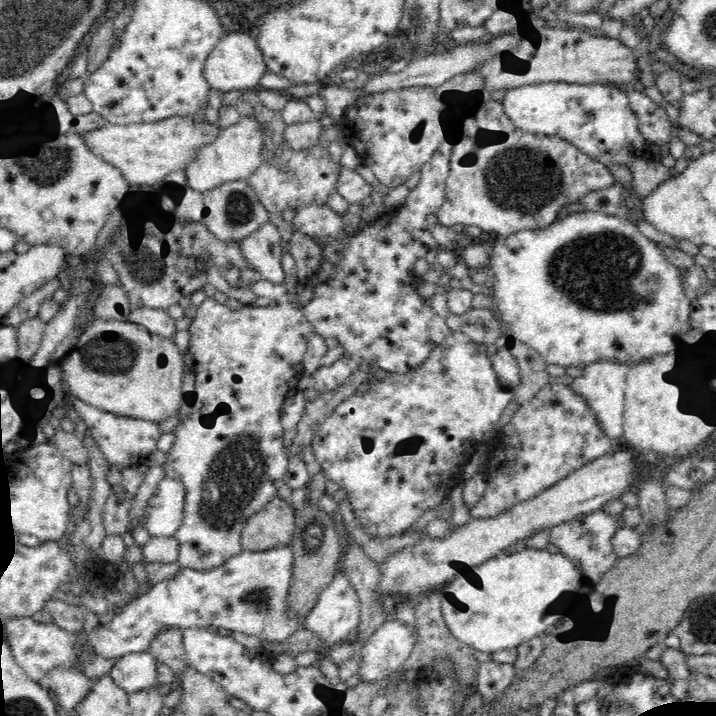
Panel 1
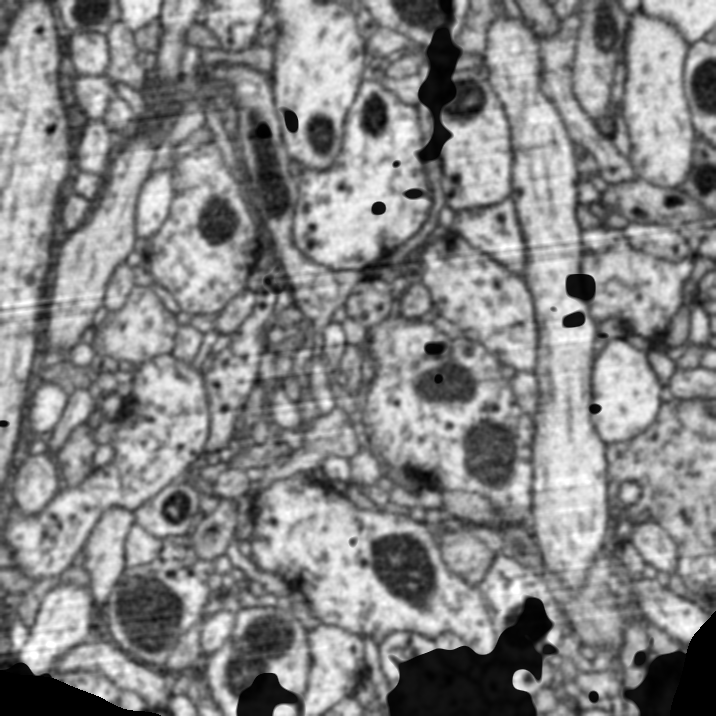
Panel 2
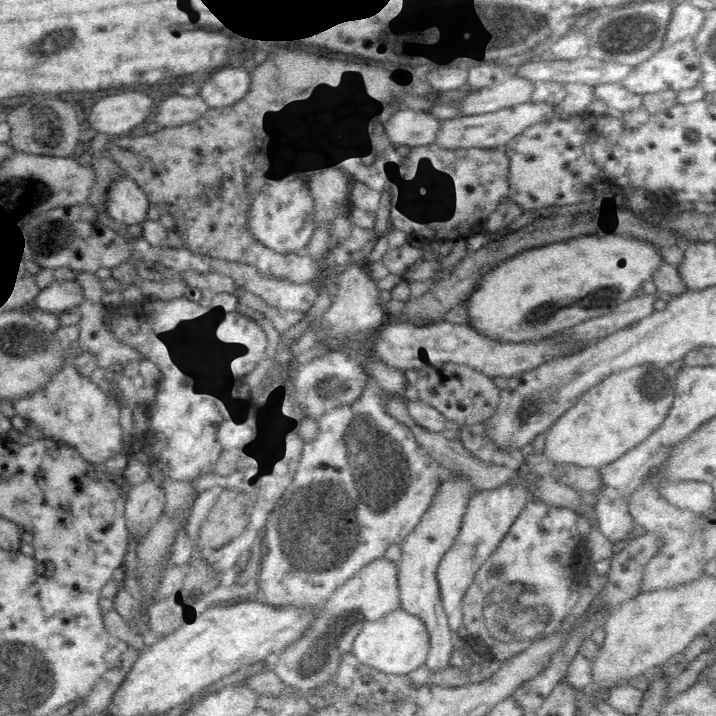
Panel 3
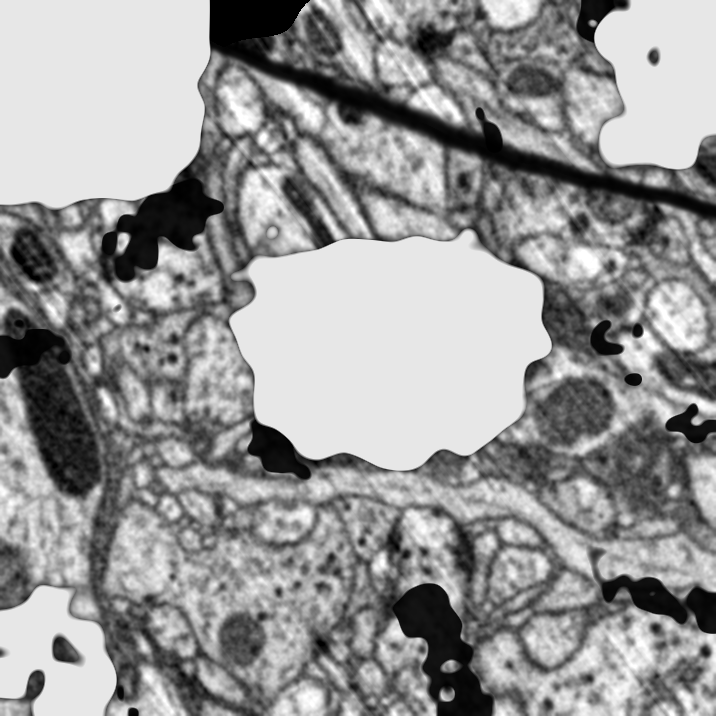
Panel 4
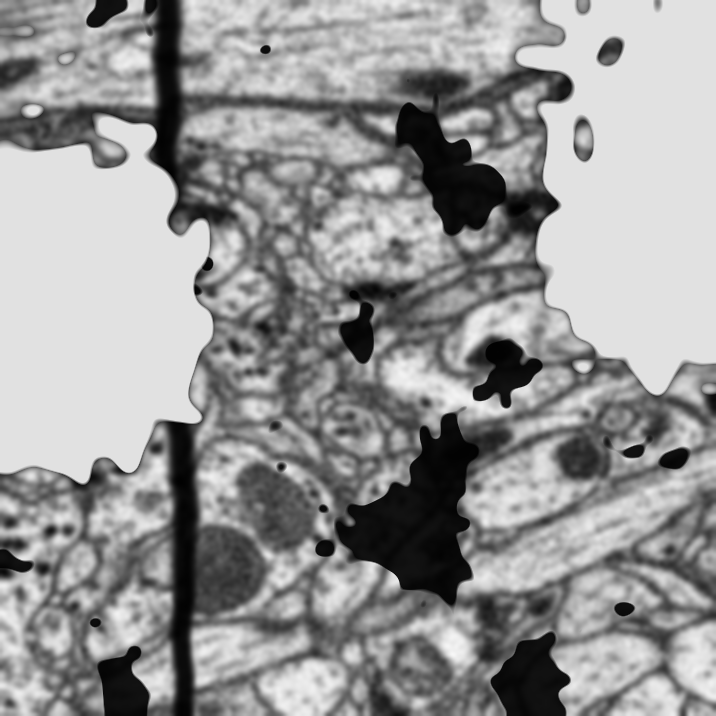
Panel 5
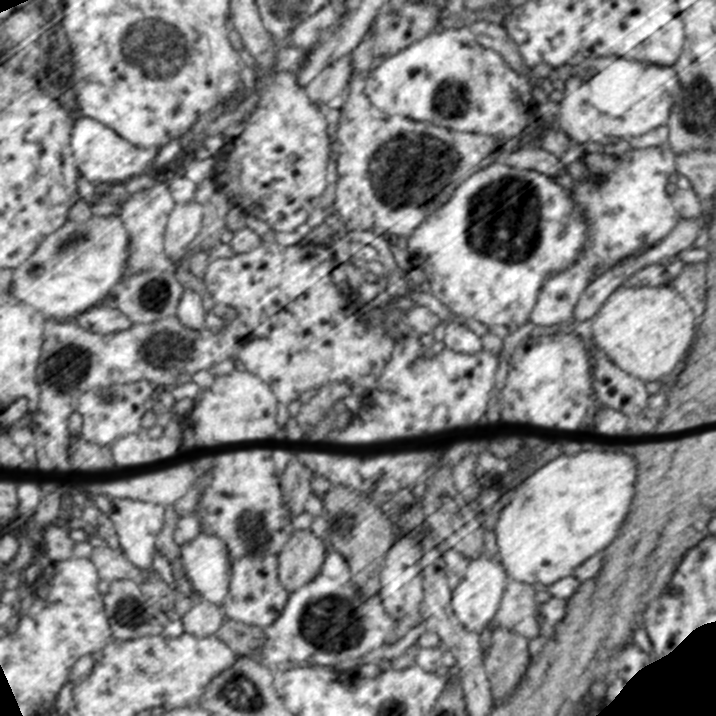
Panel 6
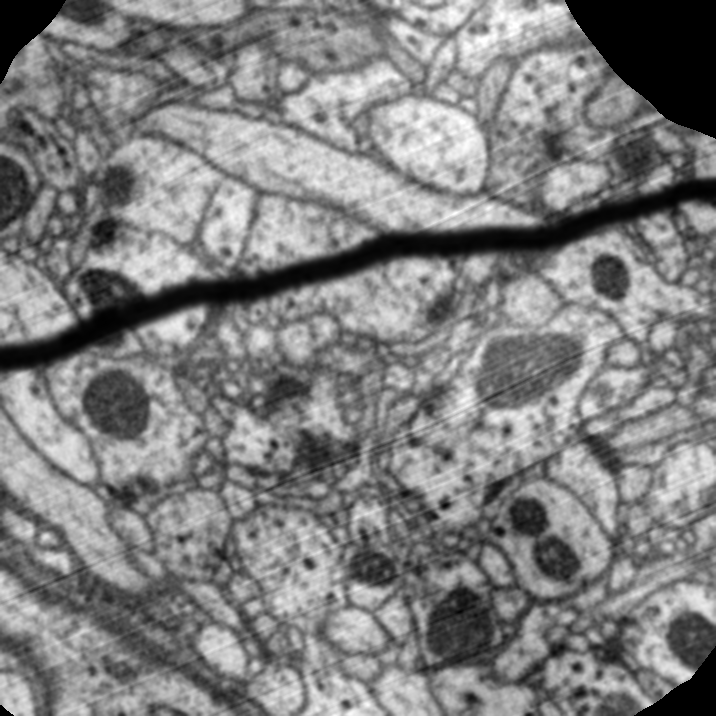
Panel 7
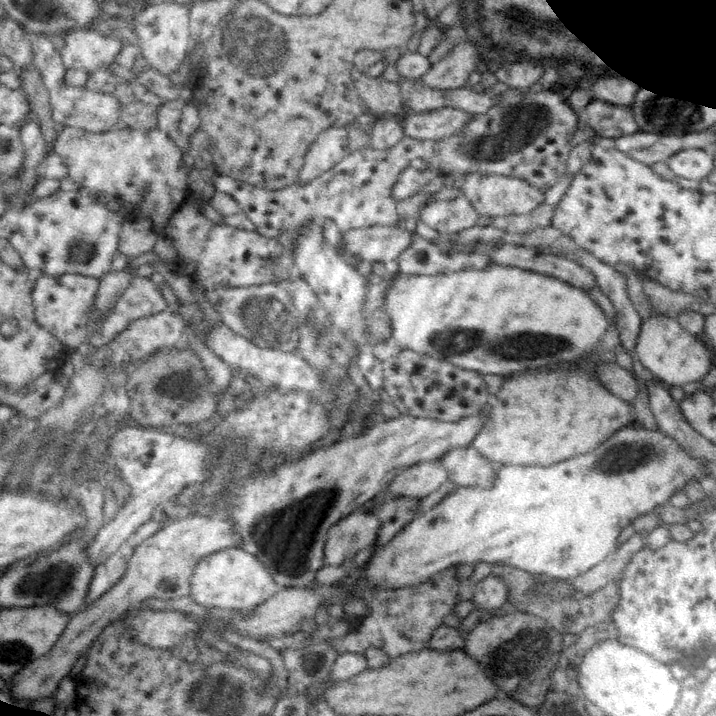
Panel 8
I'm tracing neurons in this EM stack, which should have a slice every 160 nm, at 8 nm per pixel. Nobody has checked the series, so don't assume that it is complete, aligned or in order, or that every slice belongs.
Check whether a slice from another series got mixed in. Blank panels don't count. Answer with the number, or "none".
none

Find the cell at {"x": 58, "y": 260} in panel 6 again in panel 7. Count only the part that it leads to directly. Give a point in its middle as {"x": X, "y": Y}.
{"x": 406, "y": 695}

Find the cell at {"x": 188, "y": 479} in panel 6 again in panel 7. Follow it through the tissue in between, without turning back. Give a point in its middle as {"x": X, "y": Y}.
{"x": 555, "y": 545}

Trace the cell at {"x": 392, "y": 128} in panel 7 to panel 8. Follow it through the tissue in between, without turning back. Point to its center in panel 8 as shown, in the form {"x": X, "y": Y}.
{"x": 232, "y": 579}

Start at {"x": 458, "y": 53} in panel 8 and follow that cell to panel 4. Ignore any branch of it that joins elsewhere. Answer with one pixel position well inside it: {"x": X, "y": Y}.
{"x": 674, "y": 561}

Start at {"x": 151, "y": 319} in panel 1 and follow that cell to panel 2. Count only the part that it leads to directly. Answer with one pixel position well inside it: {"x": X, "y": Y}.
{"x": 216, "y": 629}

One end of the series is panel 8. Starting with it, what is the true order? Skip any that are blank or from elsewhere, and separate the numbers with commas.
8, 4, 3, 5, 2, 7, 1, 6

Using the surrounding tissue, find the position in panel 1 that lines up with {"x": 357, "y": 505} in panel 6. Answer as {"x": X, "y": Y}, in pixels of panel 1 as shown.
{"x": 337, "y": 509}

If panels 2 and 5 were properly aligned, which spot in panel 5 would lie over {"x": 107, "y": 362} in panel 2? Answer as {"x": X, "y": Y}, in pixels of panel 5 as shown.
{"x": 232, "y": 177}

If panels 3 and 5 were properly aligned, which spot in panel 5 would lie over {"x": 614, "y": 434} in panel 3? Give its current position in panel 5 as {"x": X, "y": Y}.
{"x": 532, "y": 493}

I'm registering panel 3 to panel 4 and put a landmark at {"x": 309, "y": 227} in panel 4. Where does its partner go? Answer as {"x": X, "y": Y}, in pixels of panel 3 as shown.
{"x": 553, "y": 306}

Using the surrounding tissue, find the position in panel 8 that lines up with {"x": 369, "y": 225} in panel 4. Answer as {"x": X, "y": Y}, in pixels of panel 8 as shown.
{"x": 502, "y": 388}

